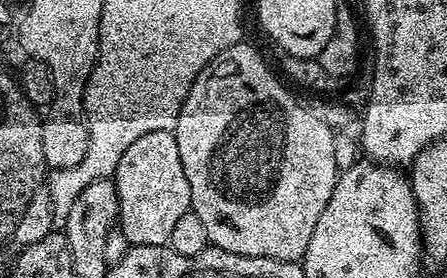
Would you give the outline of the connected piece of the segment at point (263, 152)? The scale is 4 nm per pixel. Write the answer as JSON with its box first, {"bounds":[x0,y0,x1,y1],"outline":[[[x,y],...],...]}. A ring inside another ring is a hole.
{"bounds":[175,43,336,262],"outline":[[[247,43],[229,46],[203,67],[175,123],[177,150],[181,150],[181,166],[185,166],[185,178],[189,178],[191,187],[191,211],[201,218],[216,248],[229,254],[299,262],[329,194],[333,194],[336,133],[314,118],[306,103],[295,101],[287,84],[271,73],[262,54]]]}

